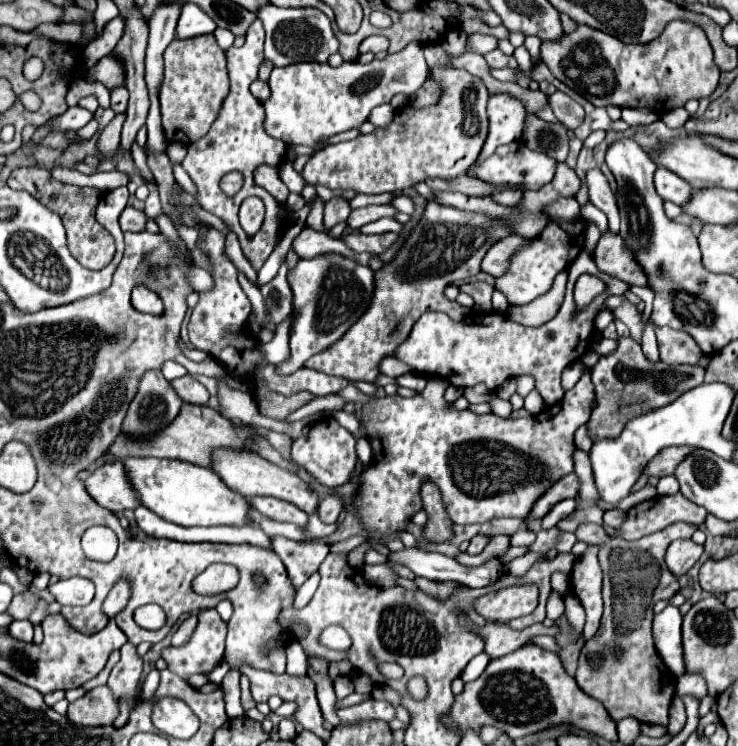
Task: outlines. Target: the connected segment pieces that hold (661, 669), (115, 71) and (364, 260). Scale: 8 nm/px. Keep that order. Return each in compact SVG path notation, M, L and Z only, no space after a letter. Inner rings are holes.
M676 522L660 532L644 536L634 542L612 540L598 524L580 524L576 538L600 548L600 566L604 572L604 616L602 624L592 640L588 640L580 652L576 684L588 696L600 700L610 716L618 722L622 718L636 718L642 724L668 726L668 708L676 694L676 676L660 660L652 640L654 604L670 600L680 592L680 584L664 564L664 552L670 542L678 538L690 538L698 526L688 522ZM620 648L620 658L612 650Z
M104 56L86 74L86 82L94 82L94 80L100 80L108 90L112 90L114 86L122 86L124 84L122 62L118 62L114 56Z
M304 228L296 240L294 240L294 250L300 258L312 258L312 256L318 256L318 254L326 254L326 252L338 252L338 254L344 254L344 256L352 256L356 262L360 264L368 264L370 256L368 254L356 254L356 252L350 252L348 246L338 240L338 238L330 238L328 234L324 232L316 232L312 228Z

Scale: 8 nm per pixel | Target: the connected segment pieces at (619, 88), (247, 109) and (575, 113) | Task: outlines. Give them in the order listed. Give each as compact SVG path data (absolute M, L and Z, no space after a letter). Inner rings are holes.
M684 20L668 24L664 34L650 44L624 44L606 32L580 24L574 32L564 34L556 42L544 40L540 56L558 80L594 106L614 104L620 108L652 108L660 116L672 108L684 106L692 98L710 96L720 78L704 30Z
M254 20L250 24L248 32L246 32L244 46L242 48L232 46L232 48L226 50L226 64L228 64L226 68L228 68L228 78L230 78L230 92L224 98L224 104L222 104L222 108L218 112L218 118L214 120L210 132L204 138L200 138L192 146L188 146L188 154L182 160L182 168L188 172L188 176L198 186L196 202L204 210L208 210L208 212L216 214L218 218L222 218L224 222L228 222L228 228L238 234L242 250L244 250L246 258L250 260L250 264L254 266L254 270L260 270L264 260L274 250L276 238L280 234L280 222L278 222L280 204L274 200L272 194L268 194L264 188L258 188L254 184L252 172L260 164L282 164L284 154L286 154L286 144L280 142L280 140L270 138L264 132L264 126L262 126L264 124L264 108L262 108L262 103L254 98L249 89L250 84L258 78L258 70L260 70L260 64L264 60L262 48L264 48L264 28L262 28L260 20ZM232 170L236 170L236 172L240 172L244 176L244 186L234 198L228 198L220 190L220 178L224 174L232 172ZM248 196L258 196L266 206L266 216L264 216L262 228L254 234L254 238L248 236L242 230L242 226L238 224L238 208L240 208L242 200L248 198Z
M554 92L548 96L548 106L552 108L554 116L570 130L578 128L582 124L582 106L574 102L564 92Z

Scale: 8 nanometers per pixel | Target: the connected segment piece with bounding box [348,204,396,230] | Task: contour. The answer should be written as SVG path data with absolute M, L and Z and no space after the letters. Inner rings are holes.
M386 204L386 206L366 206L366 208L358 208L358 210L352 210L350 212L348 226L352 230L358 230L360 226L364 226L368 222L374 222L374 220L378 220L382 216L394 216L394 214L396 214L396 210L390 204Z

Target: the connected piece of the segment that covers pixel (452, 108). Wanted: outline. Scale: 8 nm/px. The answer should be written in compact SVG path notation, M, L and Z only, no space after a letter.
M434 66L428 74L442 88L436 104L414 108L408 102L398 110L398 124L394 116L384 128L318 150L302 172L304 180L326 188L354 190L356 194L384 194L410 188L426 178L456 178L465 174L468 166L476 162L488 136L488 90L480 78L452 66Z

